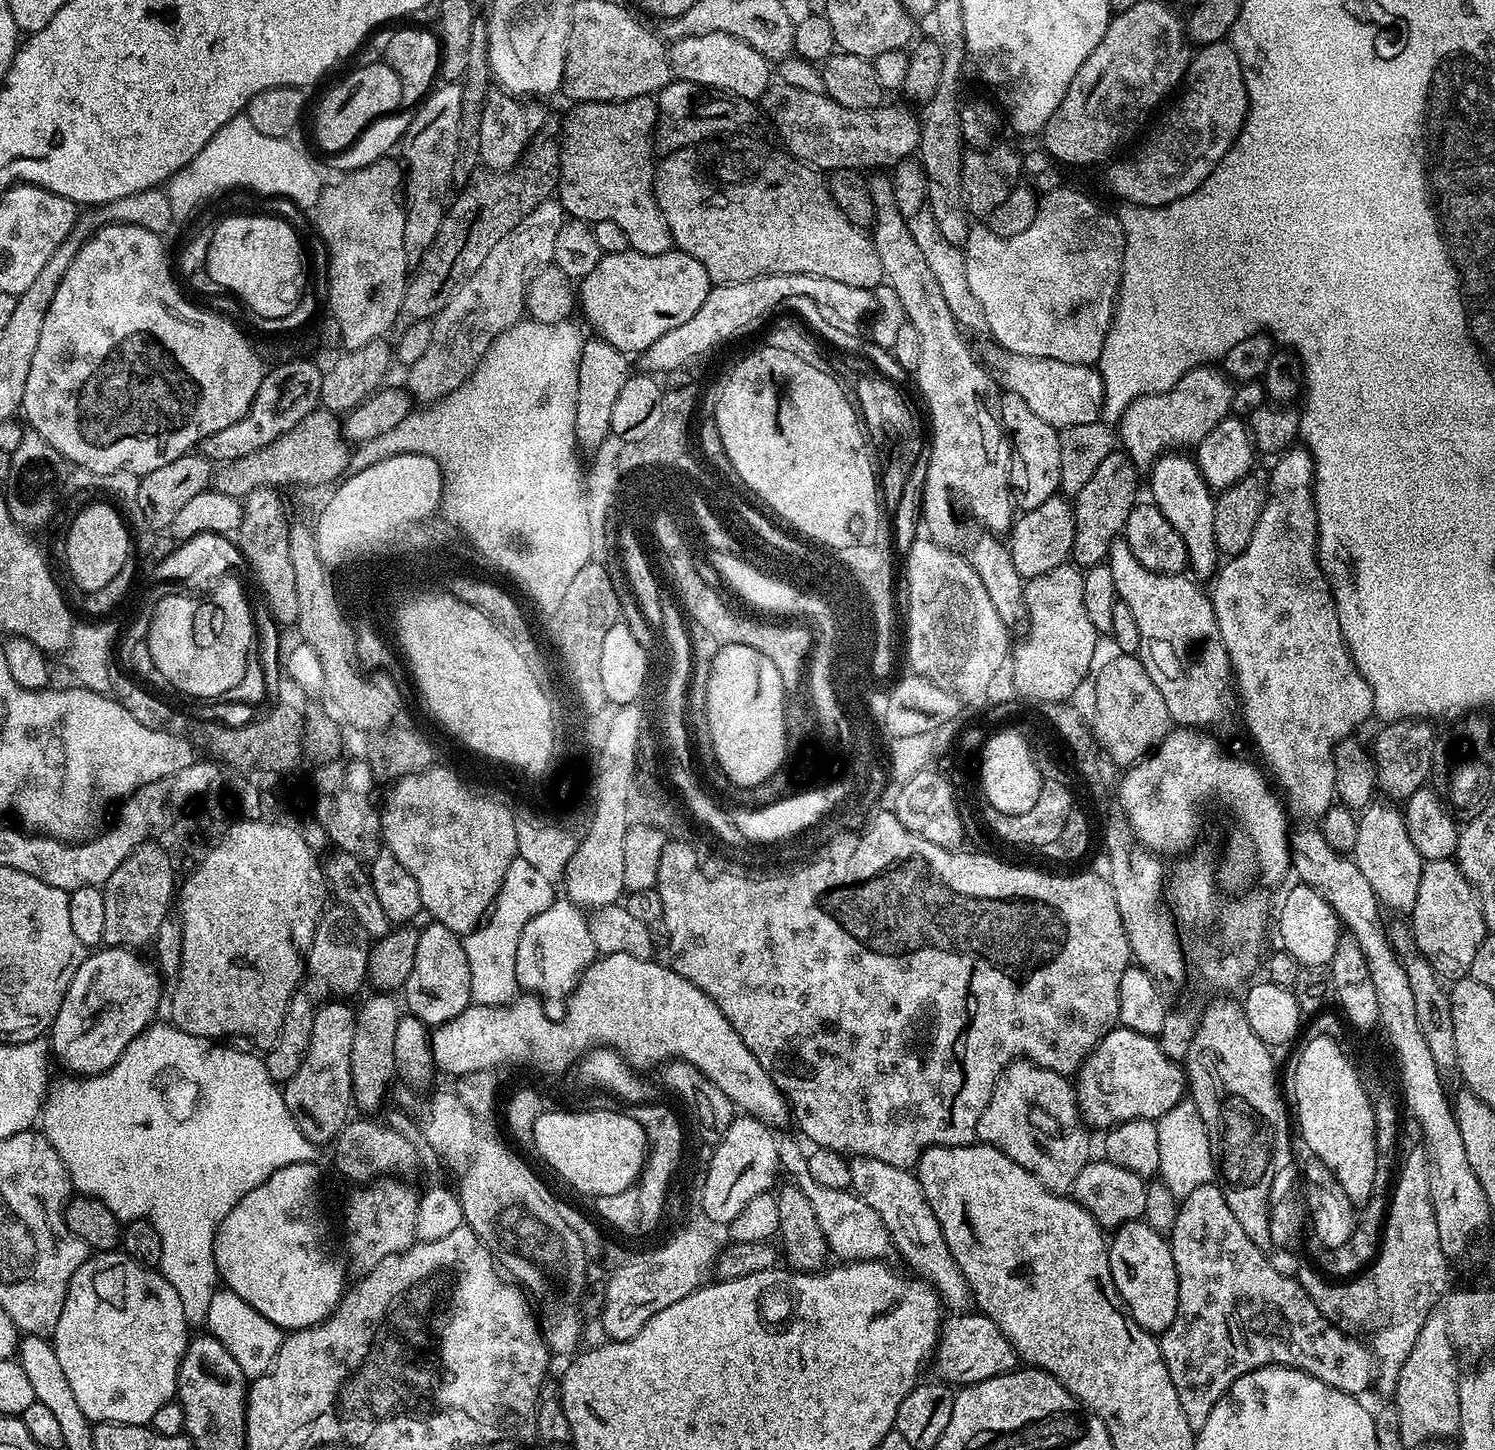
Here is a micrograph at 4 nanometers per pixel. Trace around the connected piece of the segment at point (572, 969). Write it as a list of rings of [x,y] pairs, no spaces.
[[[557,900],[542,914],[532,918],[522,930],[515,959],[517,985],[541,1000],[548,1018],[560,1020],[565,1016],[567,999],[576,988],[581,973],[597,956],[587,915],[572,902]]]

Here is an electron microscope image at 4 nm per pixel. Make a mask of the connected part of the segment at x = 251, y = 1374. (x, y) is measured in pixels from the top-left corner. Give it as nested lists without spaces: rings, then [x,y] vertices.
[[[227,1290],[214,1292],[210,1301],[206,1328],[234,1358],[234,1362],[238,1362],[238,1366],[248,1378],[255,1378],[267,1372],[280,1349],[281,1329],[262,1318],[249,1304],[242,1302],[238,1294]]]

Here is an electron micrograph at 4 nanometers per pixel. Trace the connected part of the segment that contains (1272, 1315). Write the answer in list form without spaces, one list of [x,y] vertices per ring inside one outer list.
[[[1219,1183],[1198,1186],[1179,1201],[1170,1243],[1174,1266],[1178,1270],[1178,1314],[1174,1314],[1174,1322],[1159,1333],[1158,1339],[1170,1382],[1174,1382],[1178,1394],[1178,1406],[1182,1406],[1182,1414],[1186,1414],[1186,1422],[1190,1422],[1193,1432],[1200,1432],[1202,1426],[1206,1426],[1210,1410],[1214,1410],[1235,1380],[1255,1368],[1267,1368],[1269,1364],[1300,1368],[1326,1382],[1326,1386],[1334,1386],[1357,1398],[1363,1397],[1363,1392],[1375,1385],[1378,1365],[1371,1347],[1363,1339],[1355,1340],[1342,1329],[1335,1328],[1332,1325],[1335,1323],[1314,1306],[1310,1294],[1302,1290],[1295,1276],[1283,1276],[1270,1266],[1265,1252],[1246,1238],[1246,1230],[1242,1230],[1230,1206],[1226,1206]]]

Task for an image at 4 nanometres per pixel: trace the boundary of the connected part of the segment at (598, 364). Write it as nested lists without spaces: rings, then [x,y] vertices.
[[[599,338],[585,339],[580,345],[580,361],[578,362],[578,406],[576,407],[576,443],[581,449],[600,448],[604,444],[604,439],[609,439],[612,423],[610,417],[614,414],[614,402],[618,402],[618,394],[626,386],[630,379],[628,372],[627,355],[614,350],[612,346]]]

